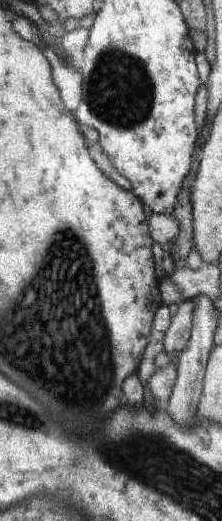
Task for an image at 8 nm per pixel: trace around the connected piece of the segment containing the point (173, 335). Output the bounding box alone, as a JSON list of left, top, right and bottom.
[162,300,193,356]

